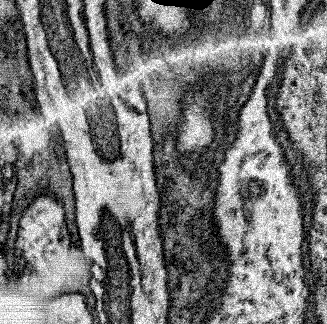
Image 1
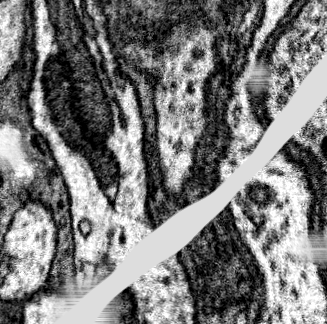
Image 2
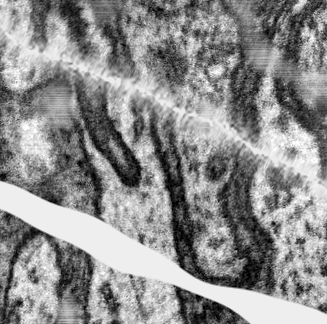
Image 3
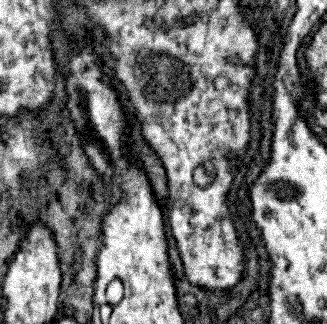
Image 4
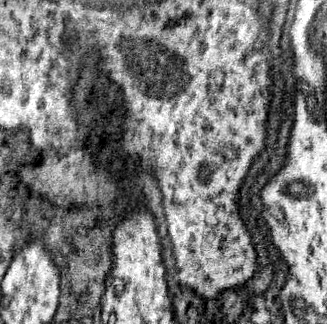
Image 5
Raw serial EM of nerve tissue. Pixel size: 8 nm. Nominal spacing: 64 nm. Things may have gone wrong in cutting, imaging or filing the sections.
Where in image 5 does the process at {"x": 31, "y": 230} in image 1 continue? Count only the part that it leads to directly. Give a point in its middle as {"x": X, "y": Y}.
{"x": 32, "y": 287}

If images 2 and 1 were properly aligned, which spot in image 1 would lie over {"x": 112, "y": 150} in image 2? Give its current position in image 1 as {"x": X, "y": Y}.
{"x": 122, "y": 160}

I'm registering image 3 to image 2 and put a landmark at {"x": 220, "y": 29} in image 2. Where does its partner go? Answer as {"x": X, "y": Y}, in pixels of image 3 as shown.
{"x": 228, "y": 32}

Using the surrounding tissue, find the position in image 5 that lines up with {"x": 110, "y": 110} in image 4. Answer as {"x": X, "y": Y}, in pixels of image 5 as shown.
{"x": 112, "y": 109}

